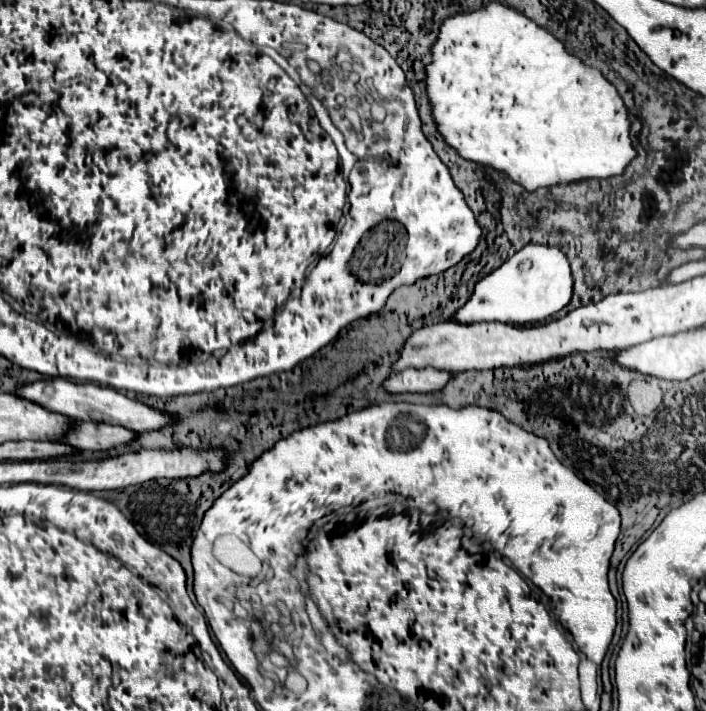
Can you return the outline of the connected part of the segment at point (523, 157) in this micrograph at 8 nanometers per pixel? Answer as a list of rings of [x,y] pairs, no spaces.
[[[489,3],[485,9],[475,11],[475,13],[459,13],[455,17],[449,17],[441,25],[441,33],[437,37],[437,43],[433,45],[433,61],[427,65],[427,93],[429,101],[433,105],[433,117],[437,123],[437,129],[445,137],[445,141],[459,151],[461,157],[475,161],[479,165],[487,165],[499,171],[505,171],[515,183],[523,185],[527,191],[535,191],[537,187],[551,187],[557,183],[571,183],[579,179],[605,179],[613,175],[621,175],[623,169],[629,165],[629,161],[637,155],[635,149],[631,147],[629,139],[629,111],[615,91],[615,87],[593,67],[583,65],[577,57],[569,55],[549,31],[537,27],[531,19],[527,19],[523,13],[517,13],[511,7],[505,7],[501,3]]]

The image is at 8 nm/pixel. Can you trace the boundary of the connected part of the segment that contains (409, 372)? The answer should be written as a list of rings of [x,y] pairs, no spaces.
[[[433,367],[425,369],[405,369],[399,373],[393,373],[385,381],[385,389],[389,393],[429,393],[429,391],[439,391],[447,379],[451,379],[453,373],[449,371],[437,371]]]

